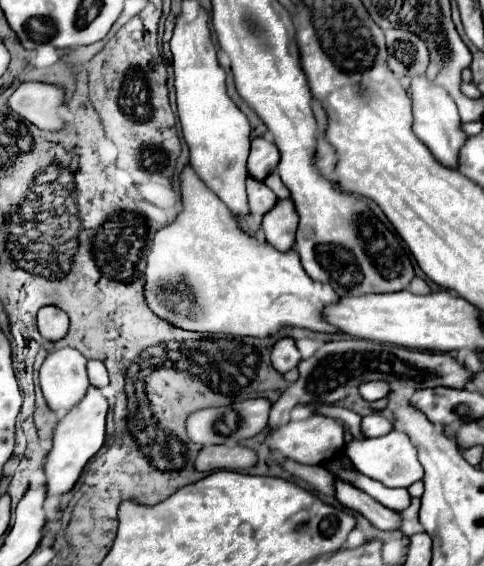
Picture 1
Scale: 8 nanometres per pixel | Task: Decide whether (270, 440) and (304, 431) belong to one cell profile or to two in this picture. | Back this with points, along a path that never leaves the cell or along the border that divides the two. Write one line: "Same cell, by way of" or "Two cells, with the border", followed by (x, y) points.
Same cell, by way of (287, 440)

